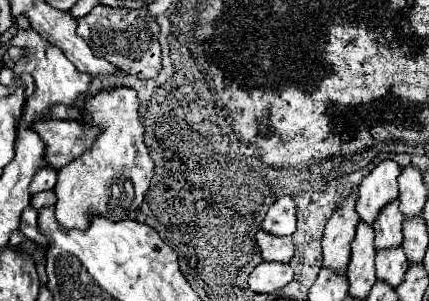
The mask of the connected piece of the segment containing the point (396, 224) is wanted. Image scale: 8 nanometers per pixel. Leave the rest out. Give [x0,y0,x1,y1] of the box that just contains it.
[374,201,402,251]

